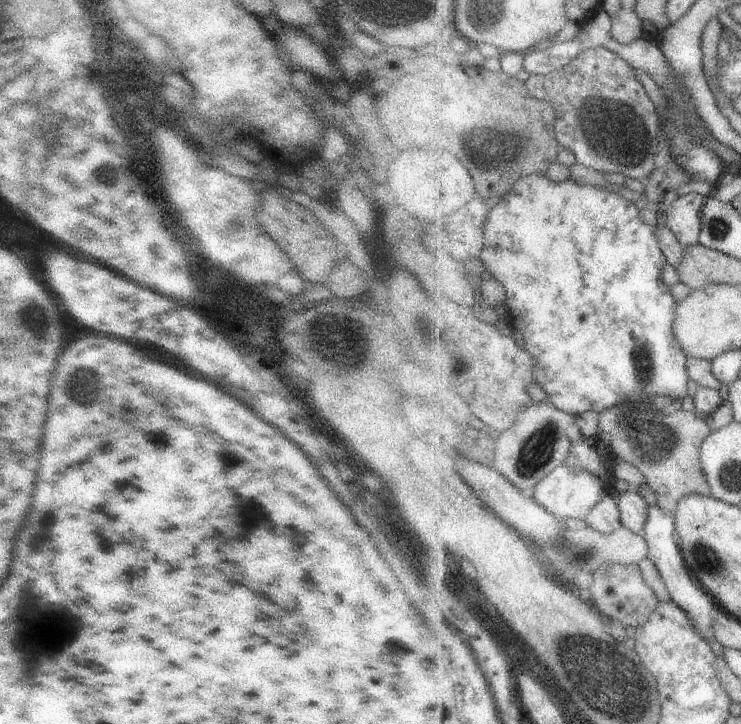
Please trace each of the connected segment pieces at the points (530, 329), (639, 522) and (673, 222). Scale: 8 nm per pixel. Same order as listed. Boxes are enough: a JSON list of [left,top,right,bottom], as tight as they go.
[[481,175,691,415],[618,490,650,533],[666,192,709,248]]

